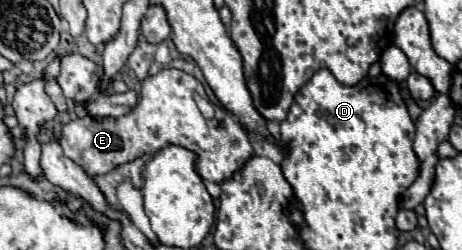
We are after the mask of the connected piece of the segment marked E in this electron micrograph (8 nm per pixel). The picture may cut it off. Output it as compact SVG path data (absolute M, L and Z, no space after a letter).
M164 68L162 72L142 80L138 104L124 116L82 116L68 120L62 126L60 146L72 162L76 162L88 176L94 178L98 174L108 174L144 154L154 156L168 144L176 144L196 154L196 172L202 178L220 184L232 178L232 174L252 156L252 146L244 128L224 108L216 106L216 116L212 120L204 118L192 100L192 92L206 94L200 80L176 68Z

